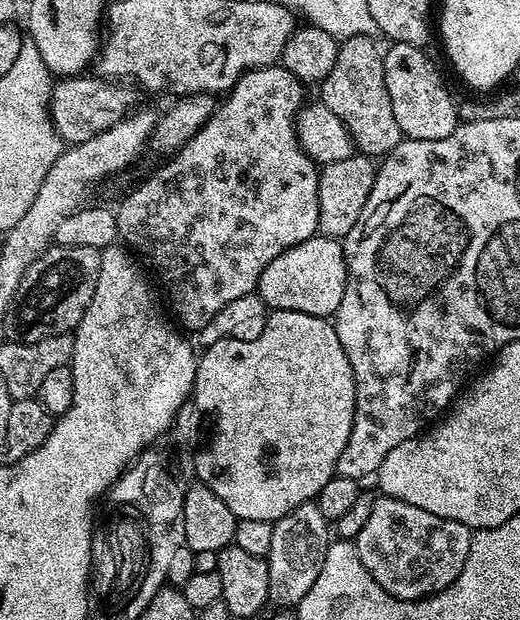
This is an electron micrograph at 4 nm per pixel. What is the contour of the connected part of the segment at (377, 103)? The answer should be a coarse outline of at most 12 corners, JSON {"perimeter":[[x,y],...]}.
{"perimeter":[[343,40],[319,102],[355,150],[387,155],[402,138],[382,47]]}

